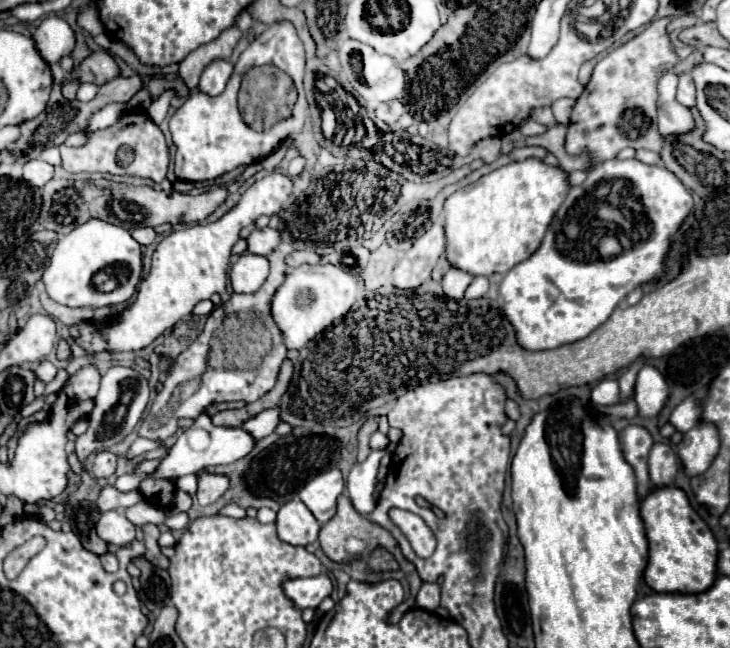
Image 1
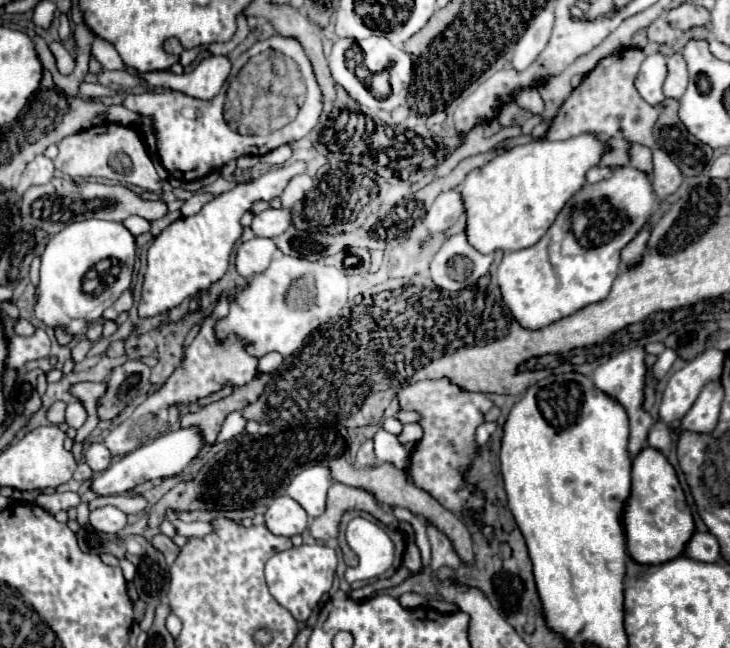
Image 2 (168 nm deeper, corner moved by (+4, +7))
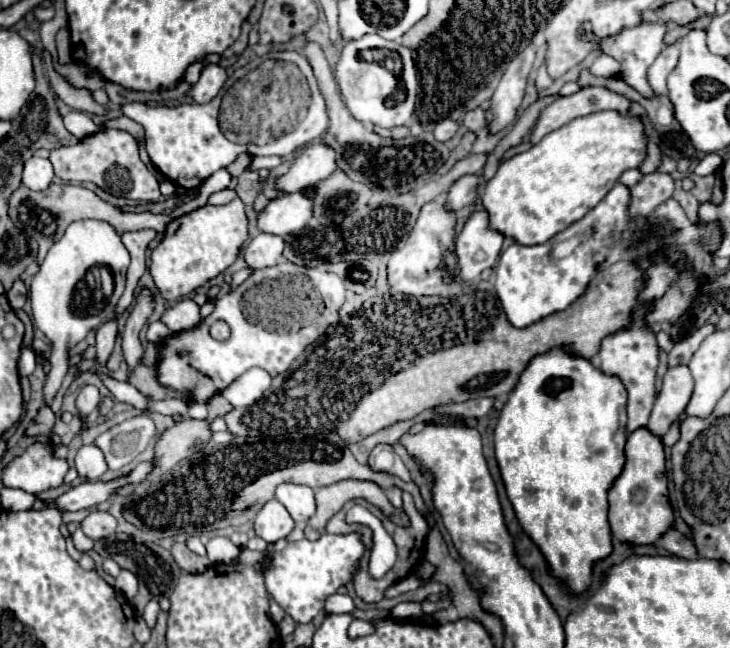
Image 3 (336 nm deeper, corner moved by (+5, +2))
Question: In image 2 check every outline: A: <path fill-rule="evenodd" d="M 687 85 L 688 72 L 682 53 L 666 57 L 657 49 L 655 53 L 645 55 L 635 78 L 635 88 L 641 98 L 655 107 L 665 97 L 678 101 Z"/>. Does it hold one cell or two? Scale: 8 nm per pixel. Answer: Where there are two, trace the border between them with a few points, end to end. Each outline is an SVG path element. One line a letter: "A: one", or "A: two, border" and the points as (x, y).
A: two, border (667, 57), (667, 74), (661, 85), (664, 97)

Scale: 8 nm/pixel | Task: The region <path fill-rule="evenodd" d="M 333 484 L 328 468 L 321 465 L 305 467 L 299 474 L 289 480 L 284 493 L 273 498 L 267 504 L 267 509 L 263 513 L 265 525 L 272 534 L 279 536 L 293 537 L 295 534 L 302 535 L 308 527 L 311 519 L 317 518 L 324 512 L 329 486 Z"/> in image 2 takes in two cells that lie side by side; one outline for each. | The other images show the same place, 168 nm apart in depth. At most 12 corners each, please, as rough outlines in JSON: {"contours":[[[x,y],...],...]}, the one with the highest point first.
{"contours":[[[305,467],[284,494],[304,508],[309,520],[324,512],[328,468]],[[284,493],[263,516],[272,534],[302,535],[309,522],[304,508]]]}

